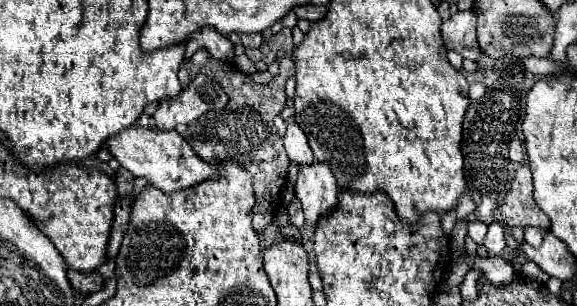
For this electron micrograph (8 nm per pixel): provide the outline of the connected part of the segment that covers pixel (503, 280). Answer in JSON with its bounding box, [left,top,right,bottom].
[474,257,516,285]

